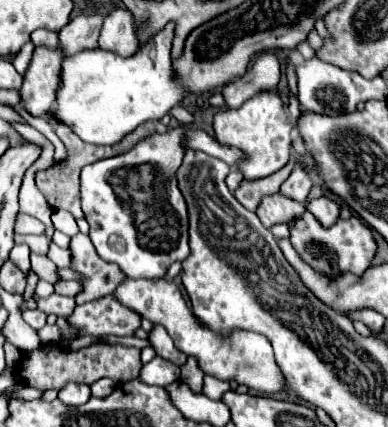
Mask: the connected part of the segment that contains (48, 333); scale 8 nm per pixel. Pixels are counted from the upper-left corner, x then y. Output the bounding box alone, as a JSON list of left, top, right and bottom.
[38,324,62,342]

